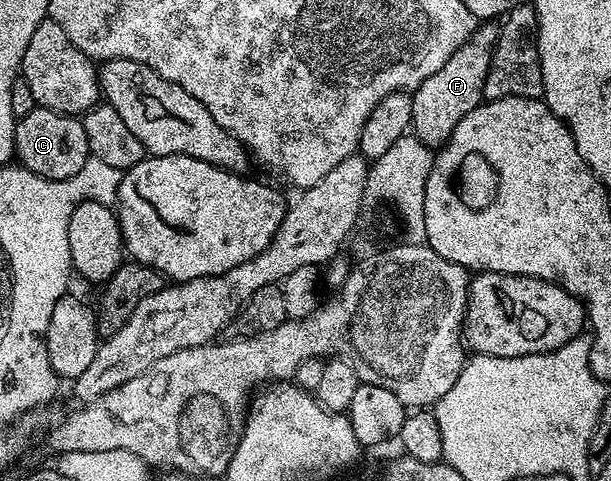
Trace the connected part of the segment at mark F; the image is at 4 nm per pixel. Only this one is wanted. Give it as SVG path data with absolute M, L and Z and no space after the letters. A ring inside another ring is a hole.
M494 22L479 23L468 42L464 42L464 46L460 46L460 50L456 50L456 54L452 54L452 58L448 58L448 62L444 62L444 66L440 66L436 74L432 74L432 78L424 78L424 82L420 82L420 86L413 89L410 127L413 135L427 147L441 149L450 139L452 130L460 126L460 118L464 118L464 114L483 103L484 78L488 78L488 70L492 66L498 29L499 25Z

